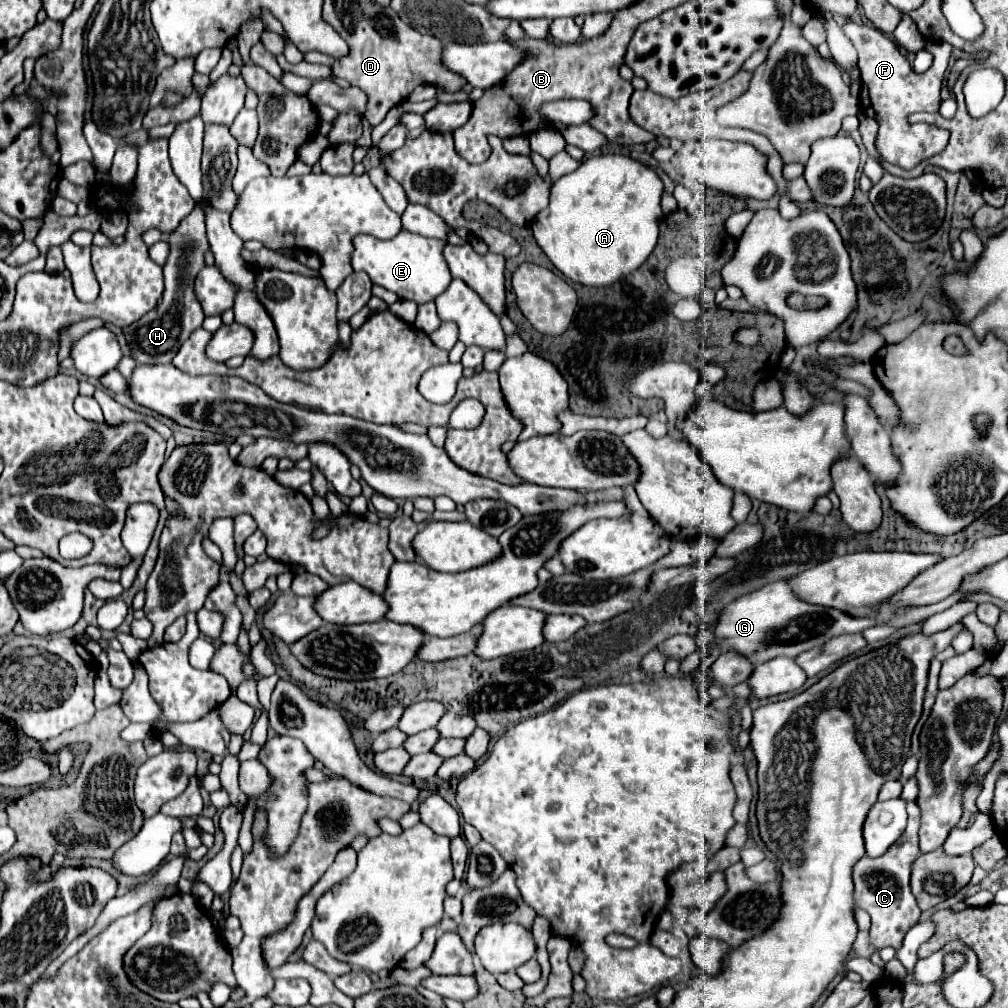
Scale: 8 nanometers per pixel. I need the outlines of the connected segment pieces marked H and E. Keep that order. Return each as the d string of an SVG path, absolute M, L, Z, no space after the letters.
M196 206L194 212L188 214L184 222L180 222L180 226L172 234L164 234L162 240L170 244L170 256L164 266L164 282L168 286L166 294L158 308L144 314L138 322L122 328L136 364L172 362L172 358L176 356L176 350L180 350L180 346L190 338L192 330L198 330L204 320L204 312L192 292L194 276L204 266L204 252L210 248L206 238L206 228L204 228L204 214L200 206Z
M402 230L392 240L380 240L380 238L362 234L354 238L352 268L364 270L374 284L380 284L386 290L394 292L400 300L414 300L416 304L424 304L434 300L438 294L442 294L452 282L448 266L442 258L444 244L446 242L442 240L424 238L406 230Z

